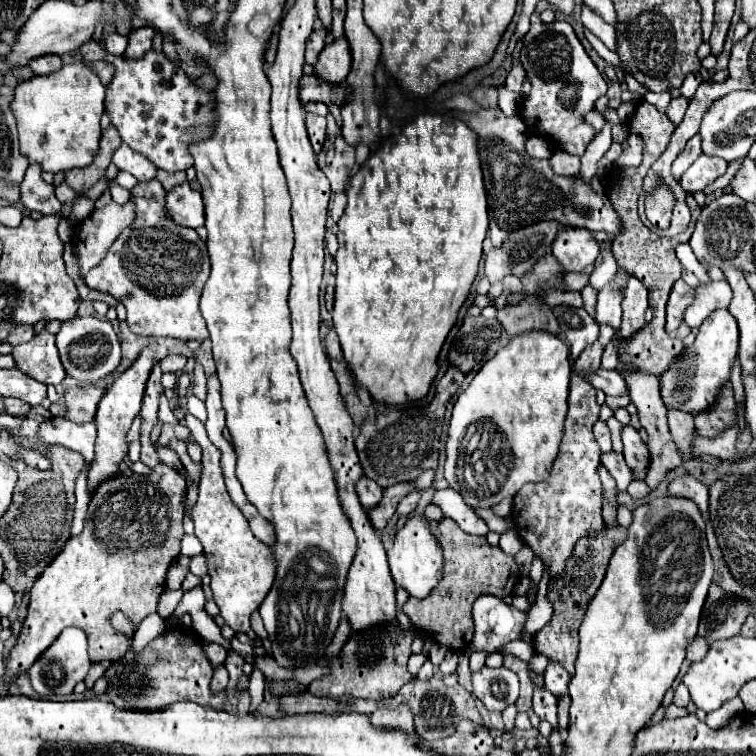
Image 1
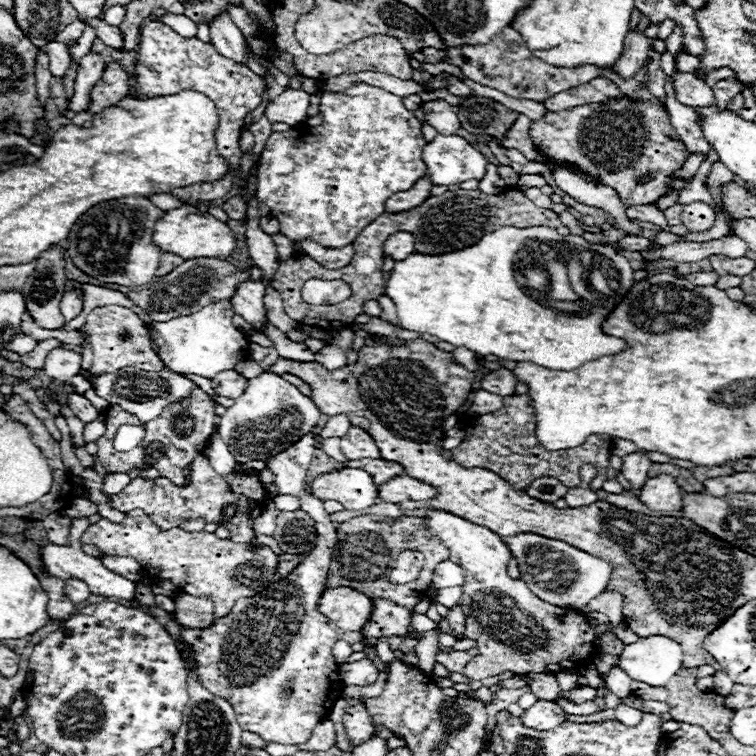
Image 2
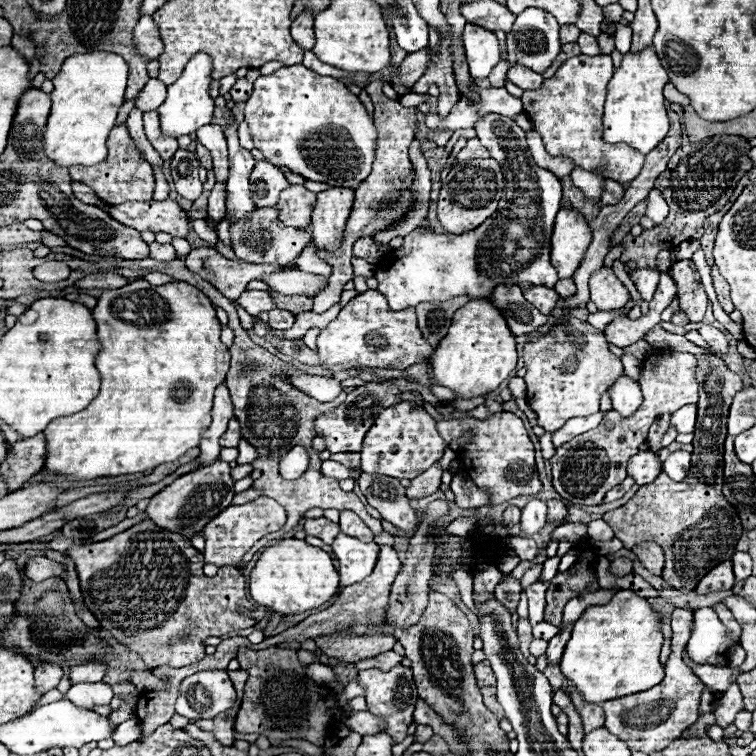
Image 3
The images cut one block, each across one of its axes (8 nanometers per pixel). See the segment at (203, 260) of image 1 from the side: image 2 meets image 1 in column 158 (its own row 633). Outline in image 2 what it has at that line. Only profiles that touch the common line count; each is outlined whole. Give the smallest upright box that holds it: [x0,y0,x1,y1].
[182,434,344,746]

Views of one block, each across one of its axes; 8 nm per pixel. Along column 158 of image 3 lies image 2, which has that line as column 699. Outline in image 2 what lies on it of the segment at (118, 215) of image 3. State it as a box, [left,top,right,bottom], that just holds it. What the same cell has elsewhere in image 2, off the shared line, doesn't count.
[682,202,716,232]

